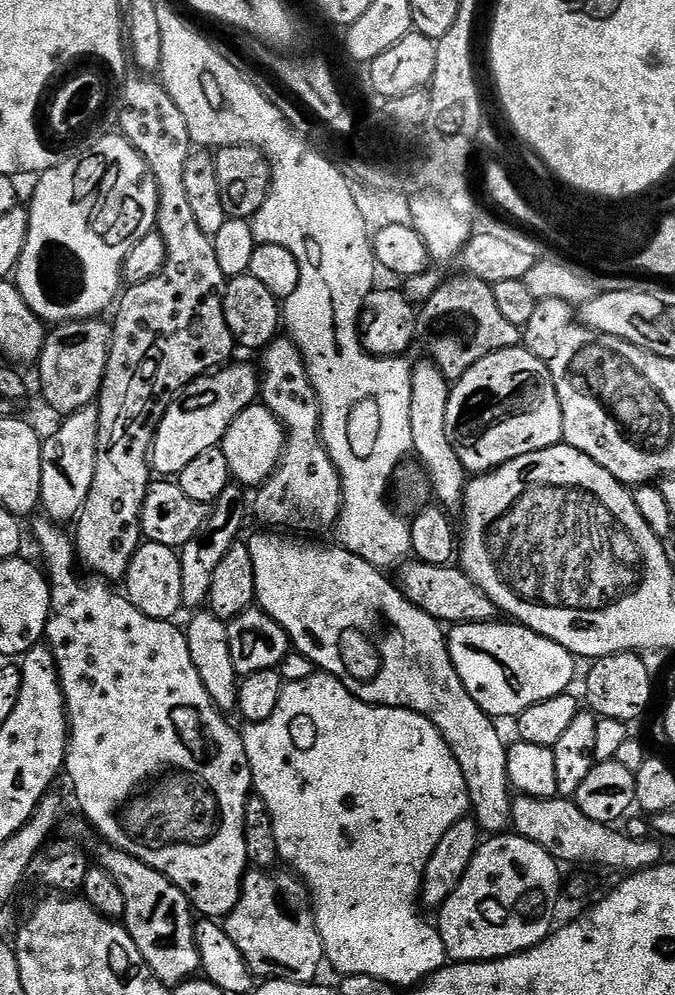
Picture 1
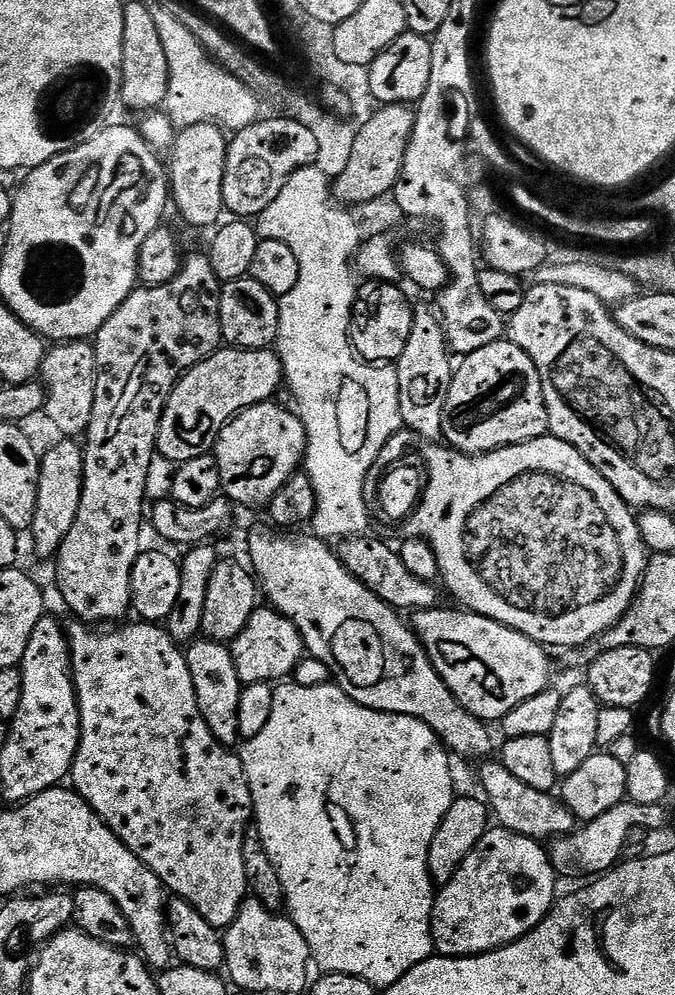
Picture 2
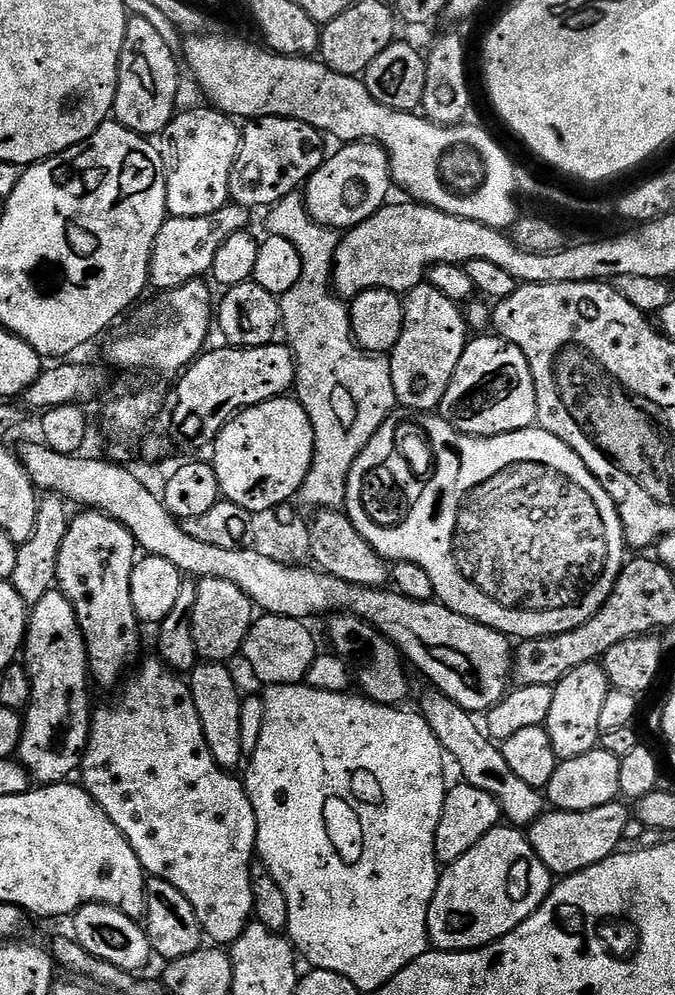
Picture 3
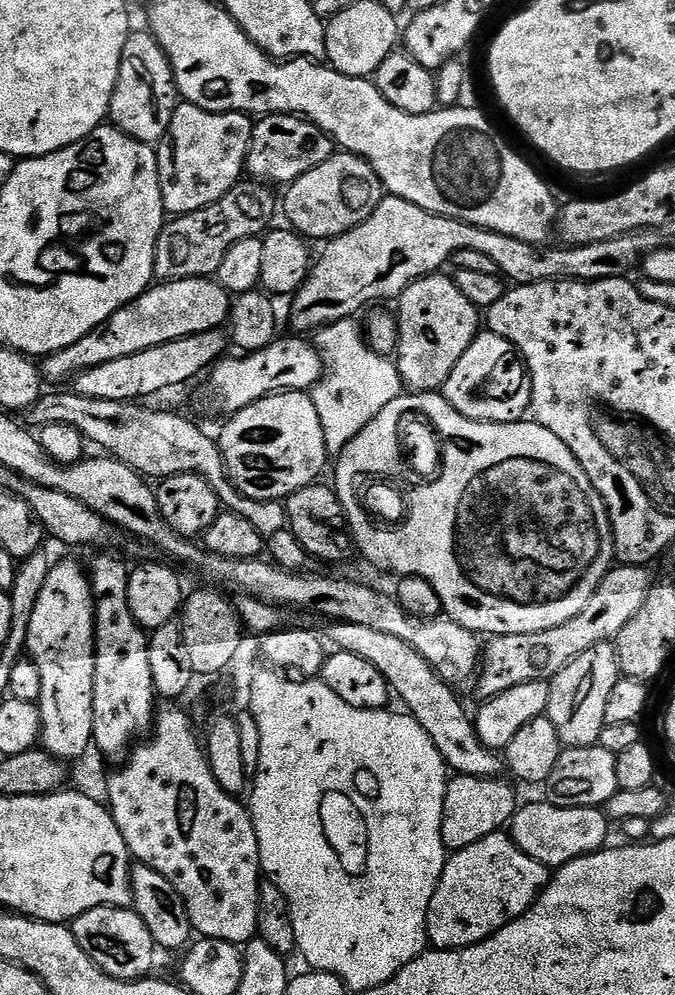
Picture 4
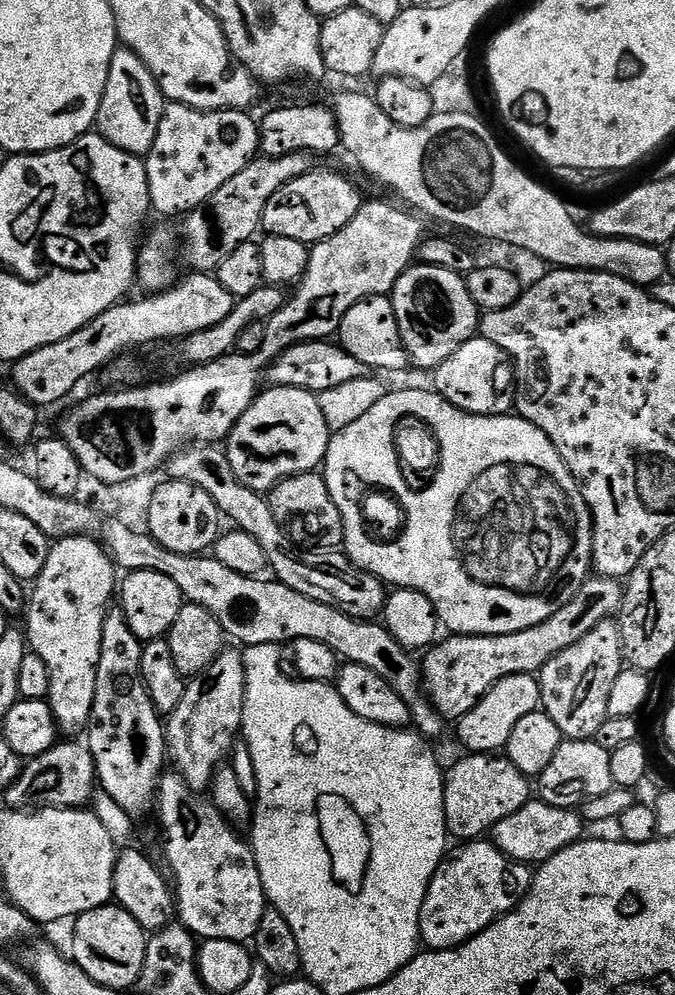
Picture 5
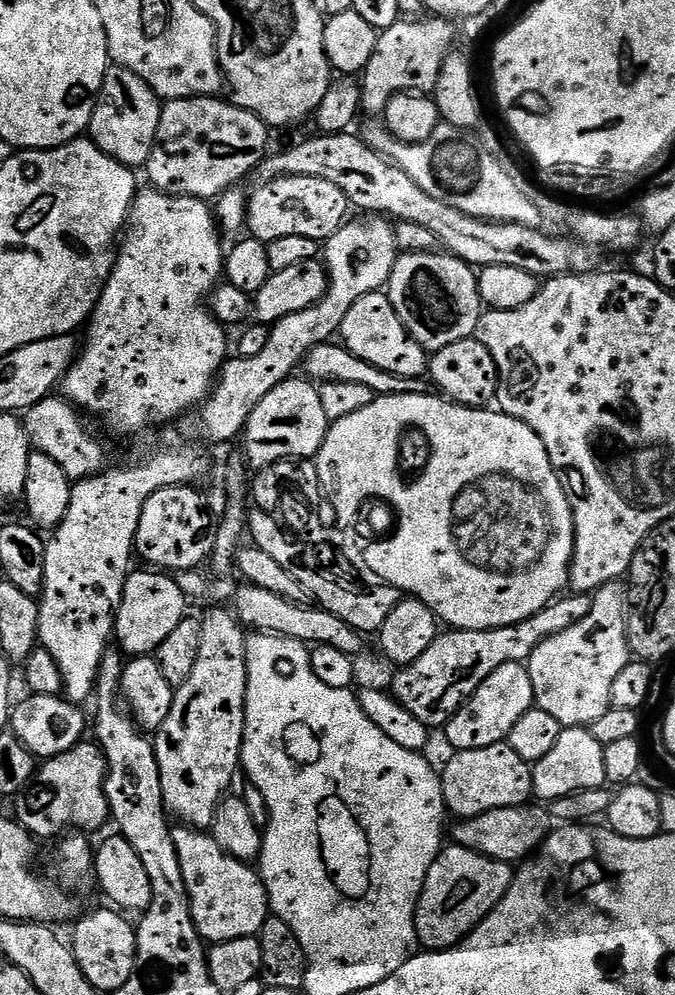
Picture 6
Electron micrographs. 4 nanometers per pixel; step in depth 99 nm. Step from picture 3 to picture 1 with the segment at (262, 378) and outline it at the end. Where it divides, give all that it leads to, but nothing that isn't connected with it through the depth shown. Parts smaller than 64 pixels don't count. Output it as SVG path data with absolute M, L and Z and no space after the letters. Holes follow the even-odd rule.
M232 362L227 366L221 366L215 372L200 376L197 380L191 380L185 388L180 389L167 401L160 419L156 421L156 431L152 433L150 468L157 477L175 477L186 466L190 466L190 462L194 462L194 458L198 458L198 454L202 454L202 450L217 447L224 439L230 422L234 422L234 418L238 418L238 414L242 414L242 410L257 403L260 388L260 377L257 369L253 365L251 368L248 364L236 363Z

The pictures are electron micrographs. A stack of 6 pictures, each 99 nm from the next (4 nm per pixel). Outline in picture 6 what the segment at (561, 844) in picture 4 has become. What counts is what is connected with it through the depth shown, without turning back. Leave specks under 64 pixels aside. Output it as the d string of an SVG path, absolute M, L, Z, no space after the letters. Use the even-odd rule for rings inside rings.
M521 806L519 808L503 808L502 810L490 810L481 816L469 816L461 819L456 829L451 829L452 836L457 845L469 848L483 856L489 856L491 860L507 860L520 862L531 857L539 849L548 837L550 831L550 816L547 811L533 806Z

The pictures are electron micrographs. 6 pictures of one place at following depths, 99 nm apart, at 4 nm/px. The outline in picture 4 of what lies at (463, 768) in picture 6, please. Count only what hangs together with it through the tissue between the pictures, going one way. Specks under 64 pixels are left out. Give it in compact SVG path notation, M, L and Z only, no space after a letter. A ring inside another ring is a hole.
M453 775L448 782L442 810L442 842L449 853L461 852L474 842L482 842L490 834L501 831L511 821L518 807L516 792L494 776Z

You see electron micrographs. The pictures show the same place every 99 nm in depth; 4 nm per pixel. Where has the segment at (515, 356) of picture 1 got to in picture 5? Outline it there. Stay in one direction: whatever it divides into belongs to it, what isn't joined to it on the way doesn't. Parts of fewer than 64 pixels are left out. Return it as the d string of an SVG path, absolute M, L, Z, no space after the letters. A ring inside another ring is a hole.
M477 334L467 340L446 362L434 370L436 384L434 390L446 402L458 410L475 416L502 416L511 413L514 408L514 373L512 361L494 342Z

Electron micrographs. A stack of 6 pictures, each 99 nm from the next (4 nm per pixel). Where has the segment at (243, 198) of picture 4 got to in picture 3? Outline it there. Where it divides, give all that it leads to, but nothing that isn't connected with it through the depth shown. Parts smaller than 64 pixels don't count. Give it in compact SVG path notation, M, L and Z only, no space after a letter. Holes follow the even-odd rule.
M231 202L222 210L214 210L214 214L202 214L202 218L178 218L169 216L162 230L158 230L158 238L154 238L152 257L148 263L148 282L157 293L169 292L191 280L207 277L214 266L214 257L218 249L233 234L245 231L249 227L249 209Z

